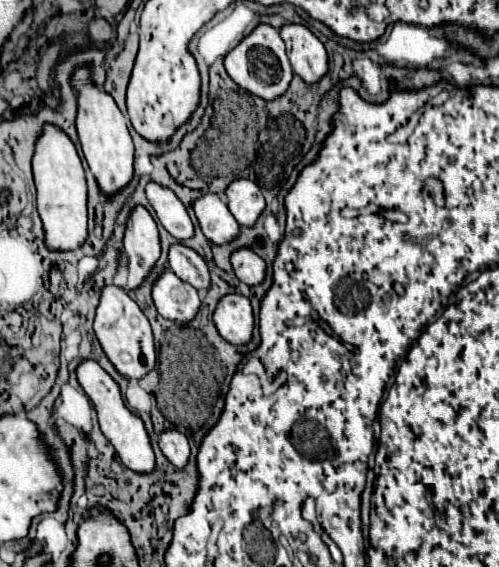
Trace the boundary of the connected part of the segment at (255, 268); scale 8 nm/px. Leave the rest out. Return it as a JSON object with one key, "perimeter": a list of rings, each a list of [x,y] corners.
{"perimeter":[[[243,248],[239,252],[235,252],[231,256],[231,264],[235,268],[235,274],[237,278],[247,284],[247,286],[257,286],[265,280],[265,274],[267,274],[267,266],[265,262],[255,254],[251,252],[249,248]]]}

